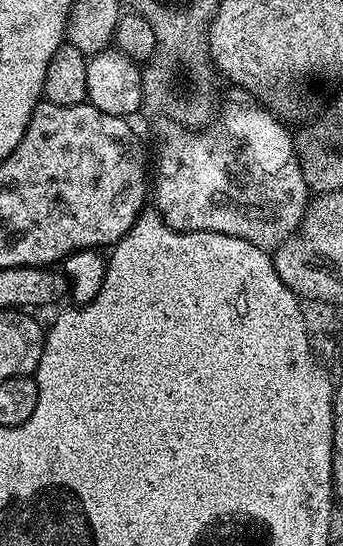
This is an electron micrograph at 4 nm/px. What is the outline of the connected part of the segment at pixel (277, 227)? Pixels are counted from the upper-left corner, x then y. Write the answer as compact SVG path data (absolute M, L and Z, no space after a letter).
M232 88L229 91L214 120L203 128L179 125L162 116L154 120L155 147L151 150L153 203L163 222L174 230L224 233L271 251L300 225L311 193L301 175L300 161L295 156L294 136L288 131L290 128L244 89Z

